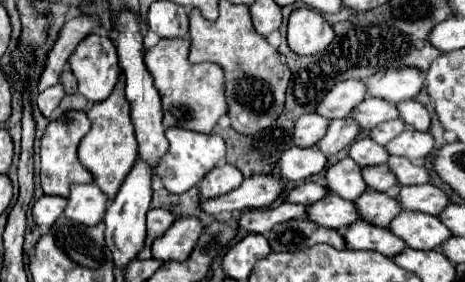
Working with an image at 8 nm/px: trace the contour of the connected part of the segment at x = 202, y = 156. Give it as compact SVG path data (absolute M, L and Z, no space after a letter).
M172 126L172 128L166 128L166 138L168 138L170 148L156 164L156 176L160 176L164 188L174 192L174 194L182 194L182 192L190 190L192 186L196 186L216 166L216 162L222 160L226 154L224 140L214 132L200 134L200 132Z

